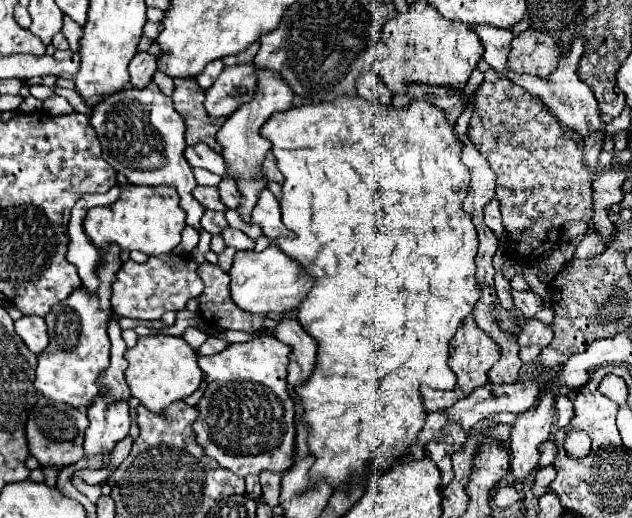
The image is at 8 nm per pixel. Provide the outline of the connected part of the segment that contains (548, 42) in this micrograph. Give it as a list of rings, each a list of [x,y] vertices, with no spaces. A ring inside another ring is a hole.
[[[525,29],[511,43],[509,69],[547,77],[557,67],[559,57],[557,39],[551,31]]]

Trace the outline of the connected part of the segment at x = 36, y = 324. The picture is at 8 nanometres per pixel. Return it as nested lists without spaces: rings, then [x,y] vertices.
[[[25,315],[21,319],[15,321],[15,333],[23,339],[23,343],[35,353],[39,355],[47,343],[49,343],[49,337],[47,337],[47,329],[45,329],[45,321],[43,317],[35,317],[35,315]]]

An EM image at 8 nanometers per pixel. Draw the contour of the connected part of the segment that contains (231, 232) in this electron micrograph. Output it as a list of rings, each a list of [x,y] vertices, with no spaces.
[[[225,227],[225,231],[221,235],[223,235],[223,239],[225,239],[225,243],[229,247],[235,247],[235,249],[255,249],[255,241],[249,235],[245,235],[243,231],[239,231],[239,229]]]

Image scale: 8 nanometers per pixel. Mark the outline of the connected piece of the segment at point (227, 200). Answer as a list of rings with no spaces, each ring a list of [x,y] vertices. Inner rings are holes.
[[[223,177],[223,181],[219,183],[219,195],[221,195],[221,203],[227,209],[237,209],[243,199],[243,195],[239,193],[239,189],[235,185],[235,179],[231,179],[231,177]]]

